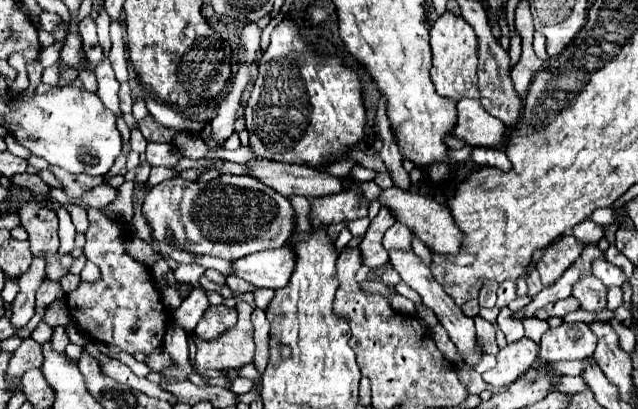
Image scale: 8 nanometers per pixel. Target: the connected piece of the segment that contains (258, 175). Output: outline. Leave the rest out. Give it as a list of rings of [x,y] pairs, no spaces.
[[[252,157],[244,165],[248,167],[246,175],[262,181],[264,185],[270,185],[270,189],[282,193],[286,199],[290,199],[292,195],[304,195],[306,199],[314,199],[344,191],[342,179],[308,167],[284,165],[258,157]]]

